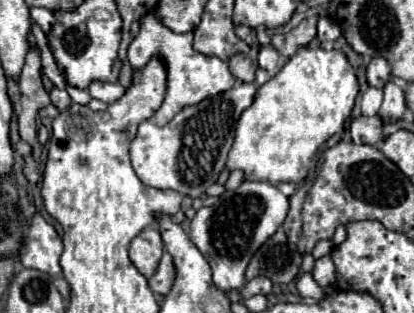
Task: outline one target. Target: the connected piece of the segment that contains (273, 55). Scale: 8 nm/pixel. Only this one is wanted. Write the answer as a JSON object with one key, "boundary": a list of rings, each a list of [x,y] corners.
{"boundary":[[[265,45],[259,49],[259,67],[263,67],[269,75],[277,73],[277,61],[279,61],[279,53],[275,51],[273,45]]]}

